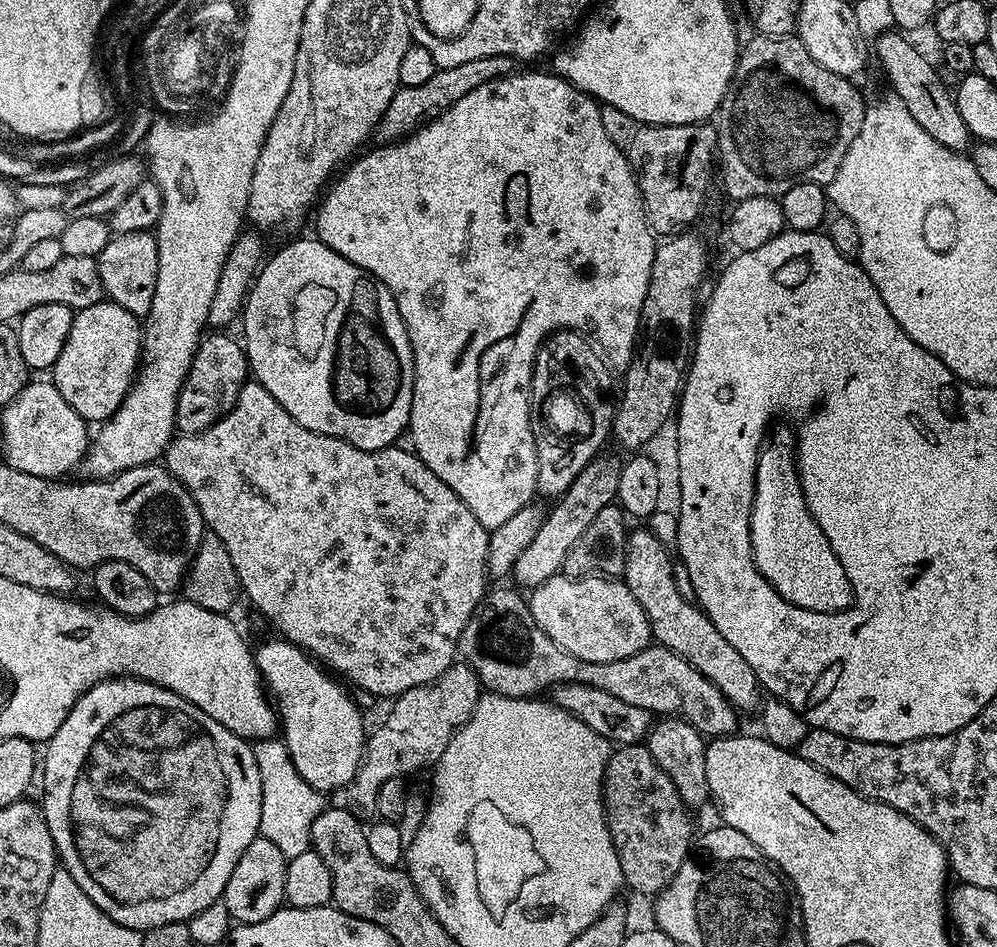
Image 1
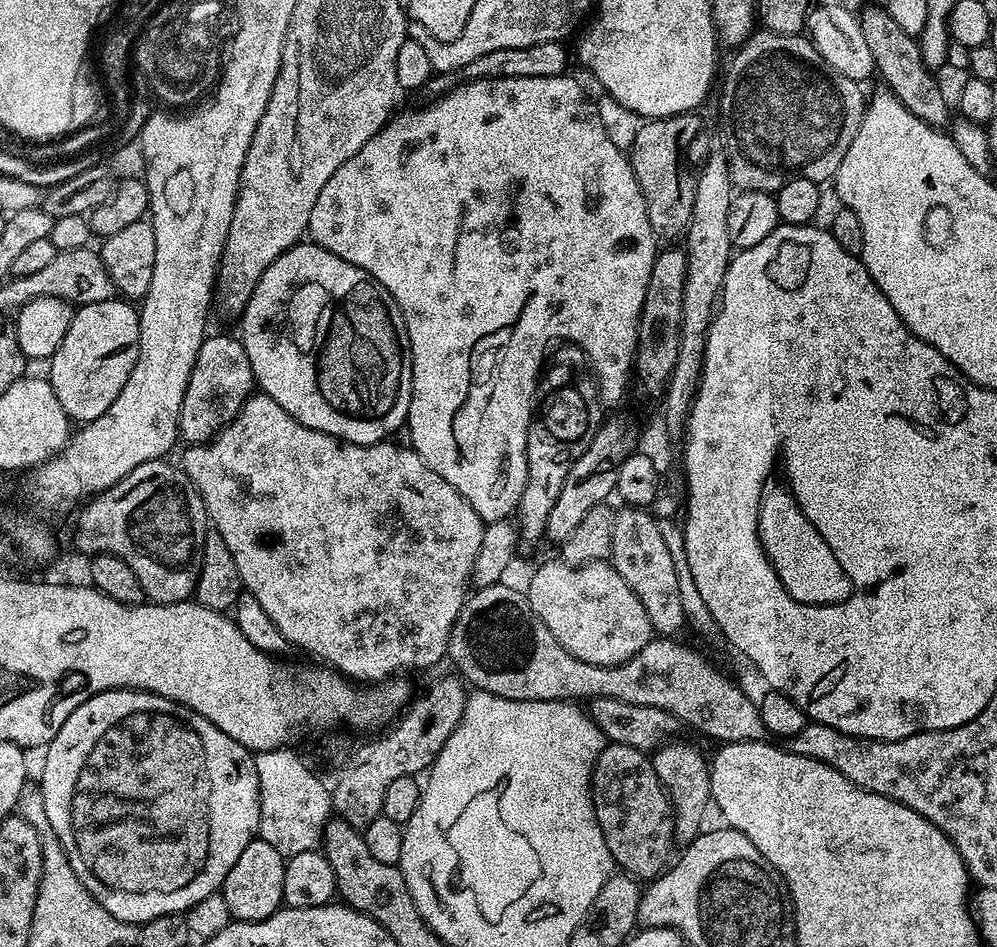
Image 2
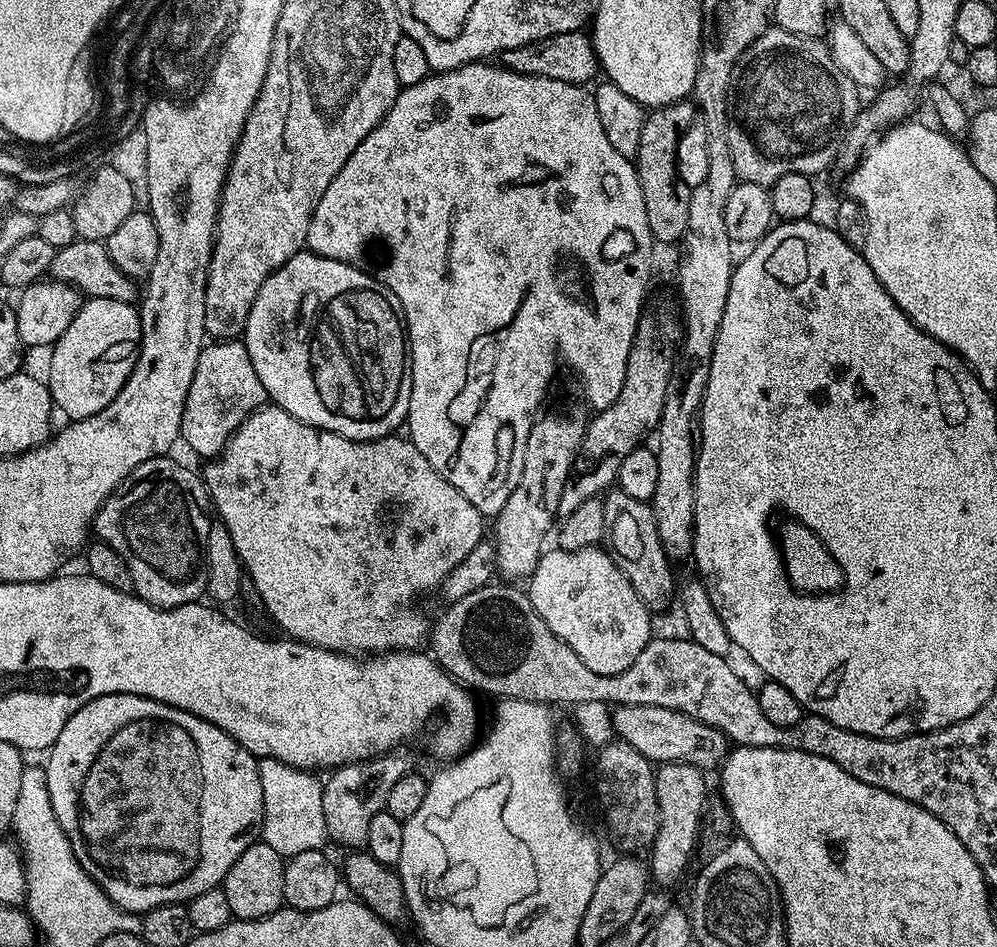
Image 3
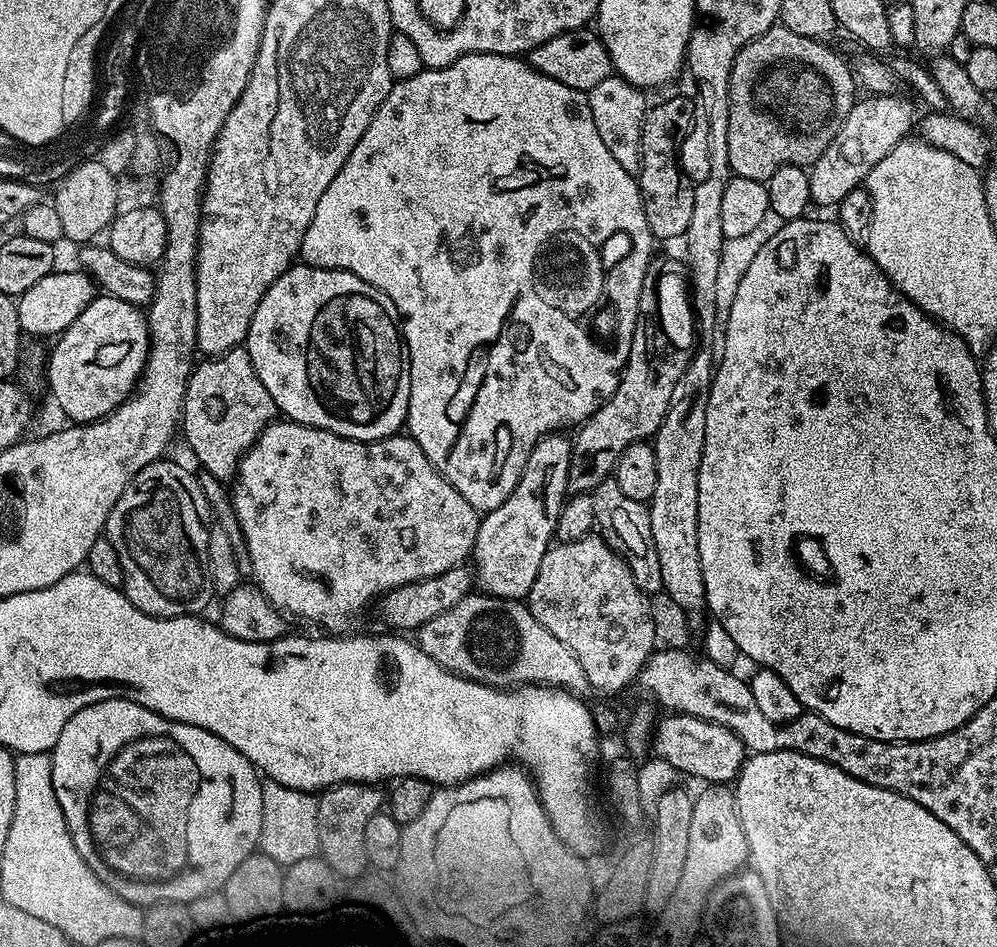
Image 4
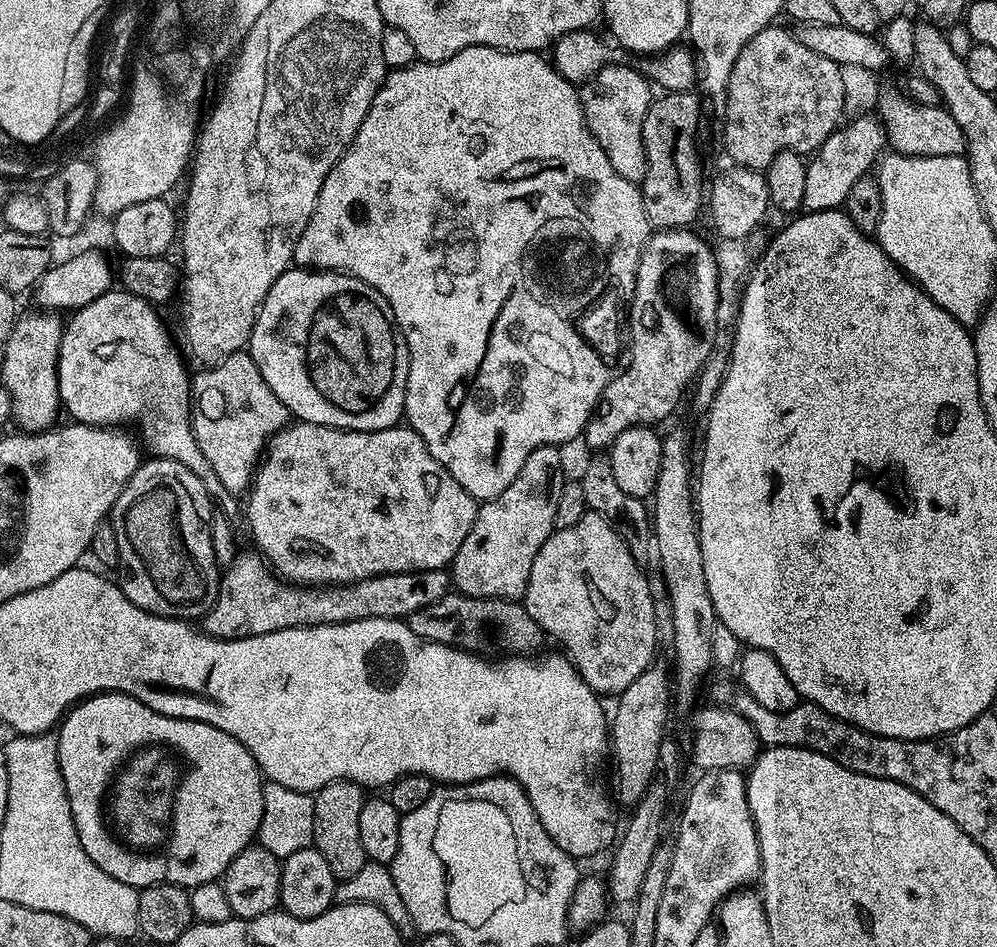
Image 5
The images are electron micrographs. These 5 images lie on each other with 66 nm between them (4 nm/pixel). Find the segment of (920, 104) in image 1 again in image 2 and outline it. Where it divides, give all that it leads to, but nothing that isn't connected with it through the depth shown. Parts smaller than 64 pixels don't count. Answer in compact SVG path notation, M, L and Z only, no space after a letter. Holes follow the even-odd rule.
M883 7L868 8L865 12L861 11L859 17L860 36L866 38L866 46L870 46L870 54L874 54L876 72L888 83L885 84L887 91L893 92L910 114L922 118L922 122L931 128L943 129L950 120L948 100L935 80L934 72L924 64L919 39L900 29Z

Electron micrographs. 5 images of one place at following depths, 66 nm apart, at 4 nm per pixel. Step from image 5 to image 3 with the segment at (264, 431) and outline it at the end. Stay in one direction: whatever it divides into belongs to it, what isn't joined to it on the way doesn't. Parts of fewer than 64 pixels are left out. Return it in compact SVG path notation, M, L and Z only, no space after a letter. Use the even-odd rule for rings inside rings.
M243 339L205 343L198 354L198 366L194 366L194 378L190 378L190 390L182 410L180 440L203 458L215 458L235 434L237 426L265 400L264 387L258 382L258 374L254 374L254 362L250 362Z

